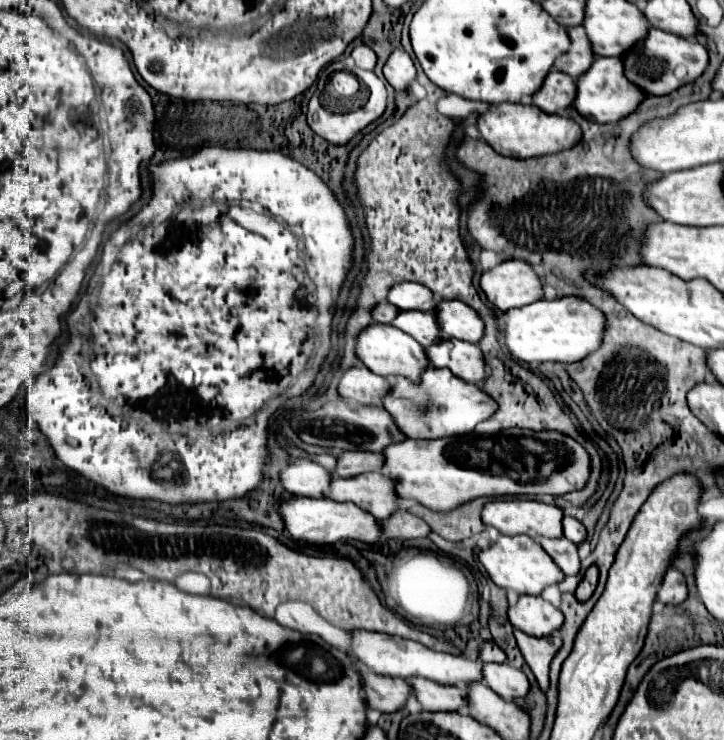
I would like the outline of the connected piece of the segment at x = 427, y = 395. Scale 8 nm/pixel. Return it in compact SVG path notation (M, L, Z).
M426 367L420 373L418 383L408 377L394 377L390 391L382 397L382 405L392 415L402 435L412 439L466 435L480 421L486 421L496 409L494 399L486 395L478 385L454 377L454 373L450 373L448 369L436 369L436 367Z

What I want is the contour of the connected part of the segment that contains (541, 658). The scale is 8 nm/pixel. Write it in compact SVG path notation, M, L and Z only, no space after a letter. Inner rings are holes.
M514 629L514 637L518 641L518 647L522 651L524 661L528 663L528 667L532 669L532 673L538 681L538 687L542 691L546 691L550 657L554 657L554 653L558 651L558 645L562 645L560 633L554 631L554 633L544 635L544 637L534 637L534 635L528 635L524 631Z

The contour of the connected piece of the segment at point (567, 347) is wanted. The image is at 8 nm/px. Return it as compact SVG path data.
M578 297L536 301L508 311L506 347L522 363L574 363L598 349L598 341L602 341L602 315Z

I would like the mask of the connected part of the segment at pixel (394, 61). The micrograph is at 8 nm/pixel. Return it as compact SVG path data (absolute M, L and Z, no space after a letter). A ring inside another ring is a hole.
M404 47L392 49L392 53L384 65L384 77L398 91L404 91L412 83L412 79L416 77L416 67L414 67L414 61L410 59L410 55L404 51Z

